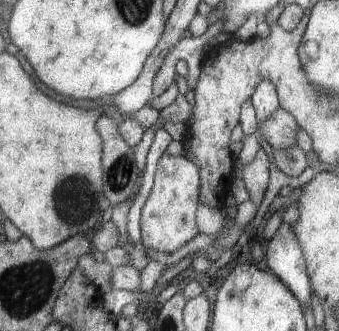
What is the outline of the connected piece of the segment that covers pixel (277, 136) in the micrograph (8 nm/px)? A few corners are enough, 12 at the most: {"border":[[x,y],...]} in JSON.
{"border":[[280,106],[258,122],[257,134],[276,149],[296,145],[295,118]]}

